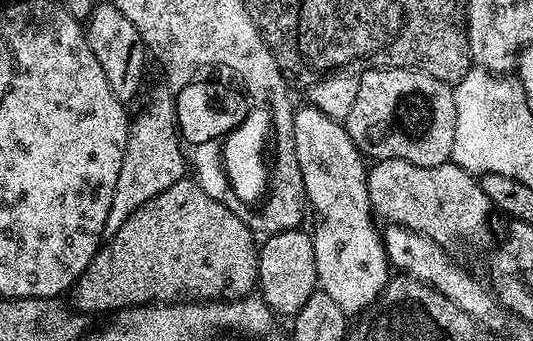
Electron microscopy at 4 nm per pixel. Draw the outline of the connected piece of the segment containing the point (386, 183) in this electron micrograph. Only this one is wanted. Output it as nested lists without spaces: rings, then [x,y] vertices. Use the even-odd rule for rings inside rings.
[[[397,158],[373,161],[368,170],[368,195],[373,211],[381,219],[384,217],[385,223],[405,226],[408,230],[432,238],[449,252],[457,252],[456,250],[462,249],[463,246],[482,245],[488,238],[488,217],[494,214],[493,204],[486,196],[486,192],[482,192],[479,181],[454,163],[455,161],[449,160],[437,166],[419,166]]]

